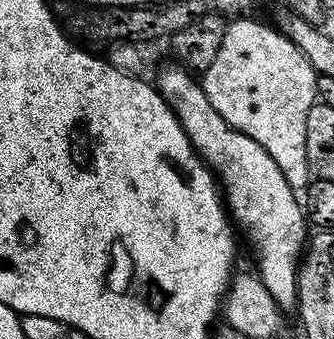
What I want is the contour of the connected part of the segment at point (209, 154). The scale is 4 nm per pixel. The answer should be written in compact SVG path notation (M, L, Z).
M171 65L160 74L160 82L158 81L160 95L164 97L165 104L172 109L173 116L186 132L190 144L199 154L204 165L212 171L219 189L222 191L222 201L226 207L226 213L234 223L235 229L239 233L241 230L245 240L256 249L257 268L255 267L255 269L258 271L262 284L266 284L270 296L274 296L274 300L281 308L295 307L296 272L302 258L302 251L306 246L306 234L304 238L306 215L297 191L292 189L286 176L282 176L282 168L278 168L274 156L270 156L270 152L266 152L266 148L262 148L262 144L258 144L258 140L250 140L250 136L238 132L229 122L222 120L222 116L214 108L214 104L210 104L203 85L197 79L195 82L192 79L195 77L183 66Z

